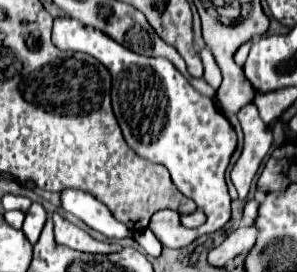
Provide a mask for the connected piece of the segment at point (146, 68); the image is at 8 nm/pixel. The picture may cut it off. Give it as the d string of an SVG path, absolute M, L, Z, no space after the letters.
M64 17L54 19L54 45L62 51L80 51L98 59L112 75L112 107L126 143L144 159L168 167L172 181L192 197L208 217L198 229L154 231L164 247L182 249L198 237L220 231L232 217L226 169L236 151L236 131L216 105L200 95L186 77L168 61L136 55L98 29L84 27L80 21Z

